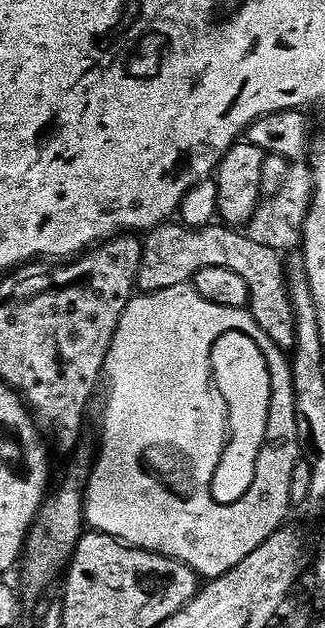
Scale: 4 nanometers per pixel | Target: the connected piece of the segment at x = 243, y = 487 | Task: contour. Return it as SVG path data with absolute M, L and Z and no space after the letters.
M228 327L224 331L218 331L218 335L214 337L214 369L216 369L216 377L218 383L230 403L230 423L232 423L232 441L220 461L220 467L216 471L214 477L214 495L220 507L228 507L228 505L236 505L240 501L246 501L244 497L250 493L250 489L254 487L256 479L258 479L258 469L260 469L260 459L264 453L264 447L268 447L268 423L272 419L272 369L270 369L270 361L264 353L264 347L260 345L260 341L254 337L254 333L248 333L244 329L238 327Z

